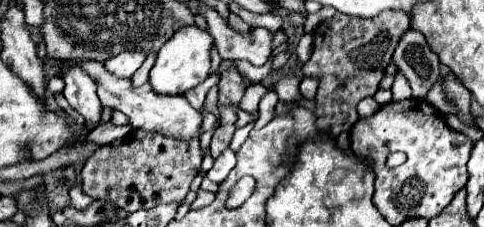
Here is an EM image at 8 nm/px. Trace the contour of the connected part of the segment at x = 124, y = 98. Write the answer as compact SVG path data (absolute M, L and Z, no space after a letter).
M61 61L59 63L59 71L57 75L63 73L63 69L67 69L69 65L81 65L81 69L85 73L89 73L89 77L93 77L93 81L97 83L97 95L101 99L101 103L105 107L117 109L121 113L125 113L129 117L129 125L133 129L147 129L147 131L155 131L161 133L165 137L175 137L175 139L193 139L193 137L201 137L201 113L195 111L185 97L177 95L177 97L161 97L157 93L153 93L151 85L141 85L141 87L133 87L129 79L119 79L113 77L113 73L109 73L105 69L103 63L99 61Z

